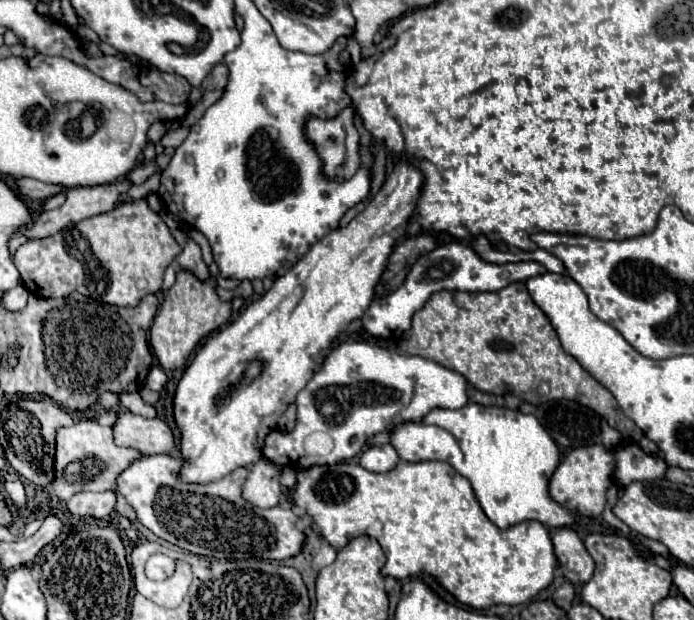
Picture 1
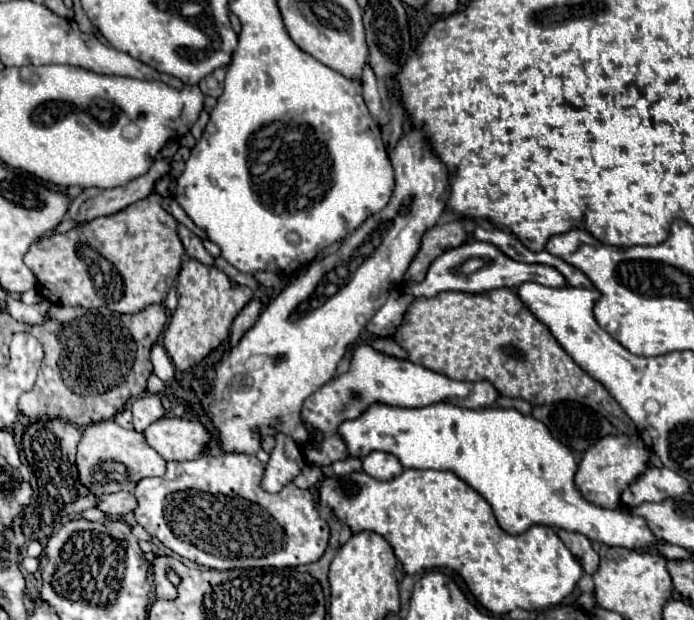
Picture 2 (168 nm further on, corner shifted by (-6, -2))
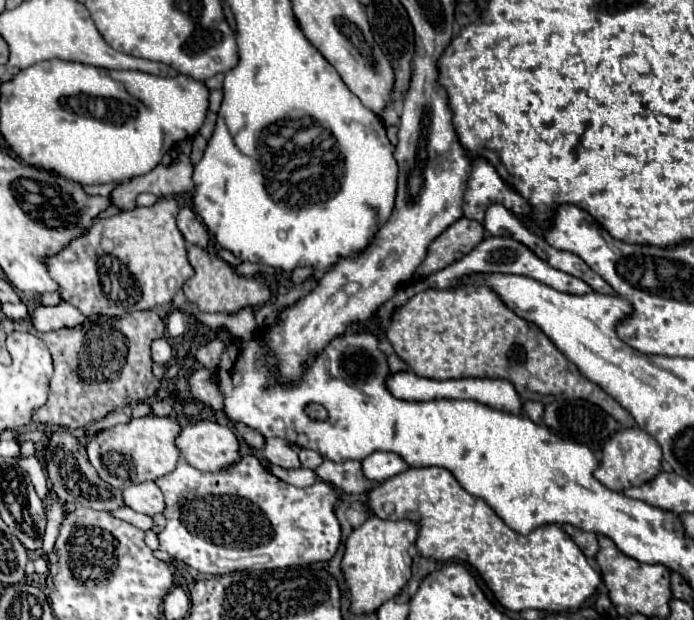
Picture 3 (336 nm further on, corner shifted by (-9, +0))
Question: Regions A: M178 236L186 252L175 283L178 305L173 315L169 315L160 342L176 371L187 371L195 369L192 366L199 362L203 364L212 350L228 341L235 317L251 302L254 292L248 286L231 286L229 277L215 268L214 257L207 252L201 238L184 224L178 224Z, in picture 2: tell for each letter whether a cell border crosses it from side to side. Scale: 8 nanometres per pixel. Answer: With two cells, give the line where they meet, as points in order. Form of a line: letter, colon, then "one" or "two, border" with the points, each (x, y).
A: two, border (185, 257), (197, 259), (207, 265), (214, 265)

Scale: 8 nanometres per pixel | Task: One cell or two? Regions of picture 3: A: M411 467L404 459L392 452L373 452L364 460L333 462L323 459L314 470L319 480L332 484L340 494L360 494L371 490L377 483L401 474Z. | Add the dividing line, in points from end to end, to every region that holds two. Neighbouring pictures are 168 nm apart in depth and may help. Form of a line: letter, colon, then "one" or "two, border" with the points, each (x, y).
A: two, border (361, 461), (363, 473), (375, 484)

